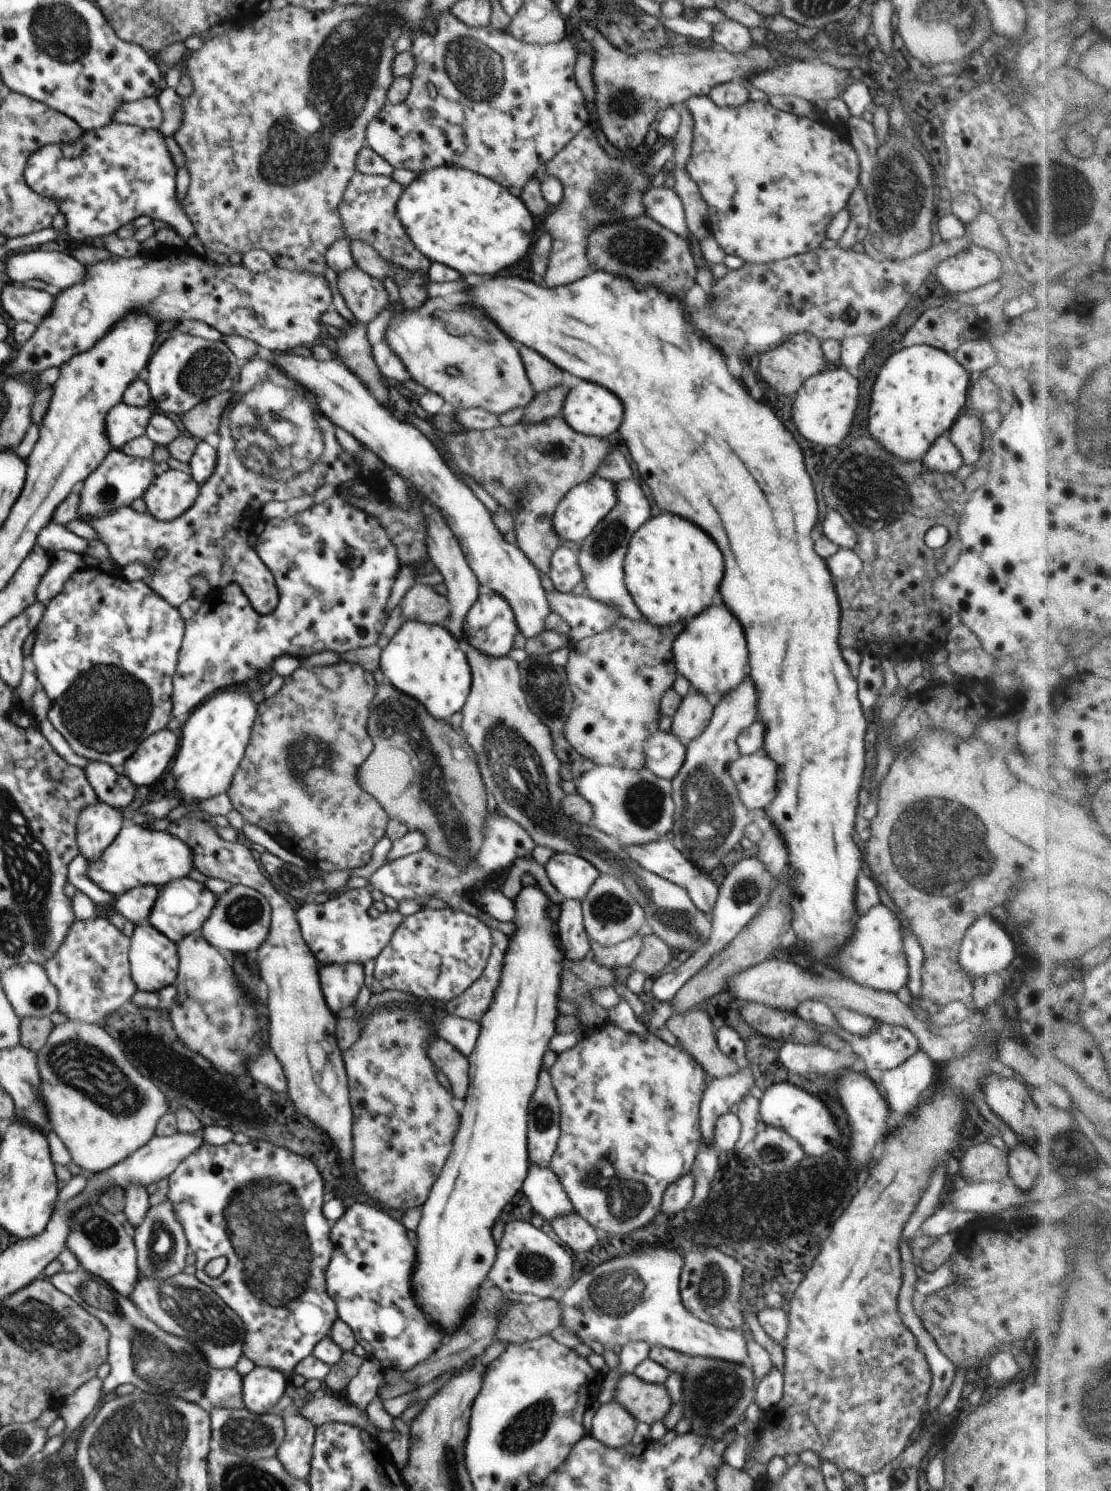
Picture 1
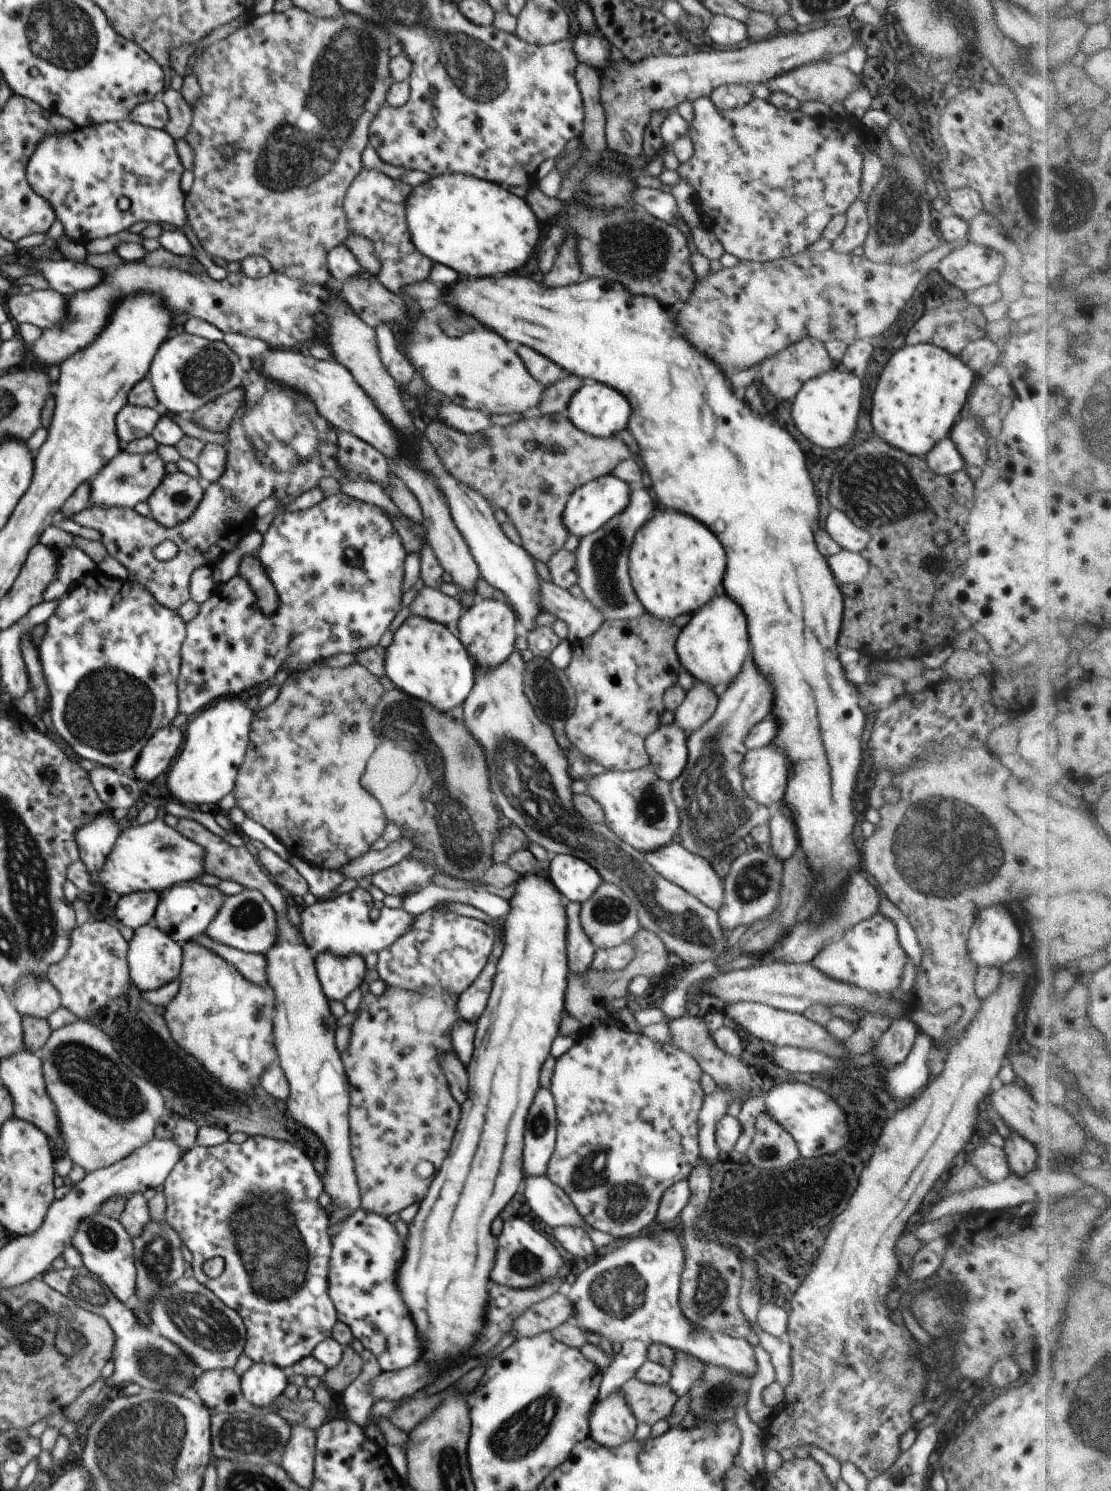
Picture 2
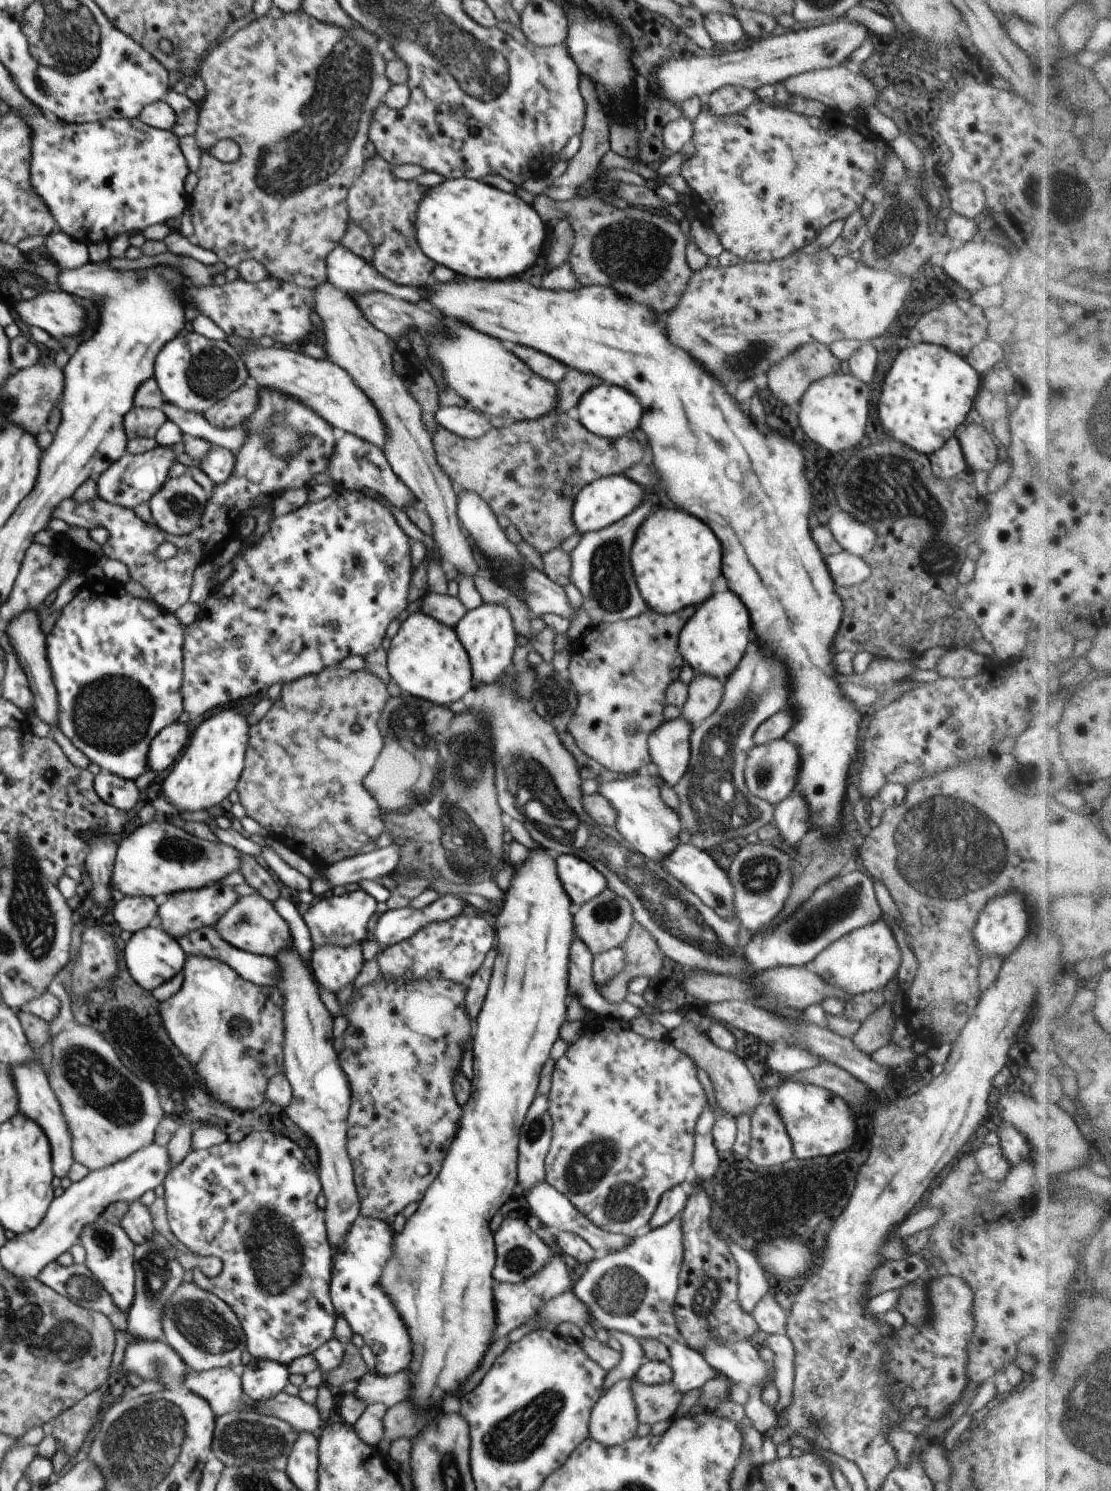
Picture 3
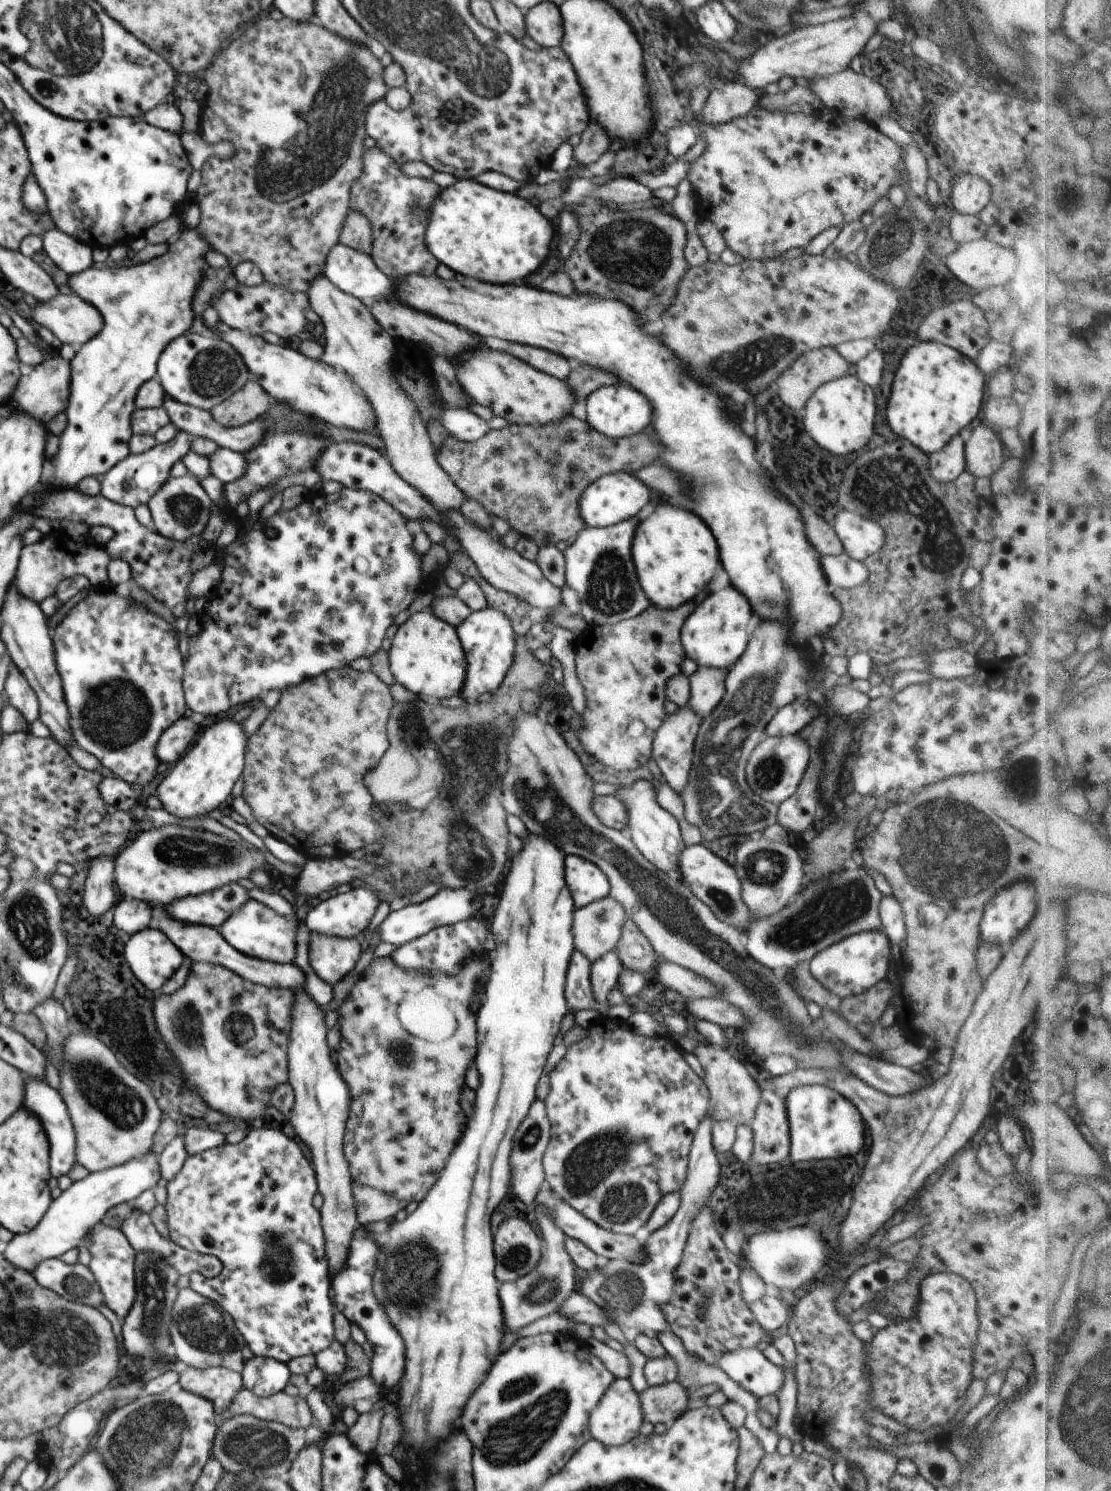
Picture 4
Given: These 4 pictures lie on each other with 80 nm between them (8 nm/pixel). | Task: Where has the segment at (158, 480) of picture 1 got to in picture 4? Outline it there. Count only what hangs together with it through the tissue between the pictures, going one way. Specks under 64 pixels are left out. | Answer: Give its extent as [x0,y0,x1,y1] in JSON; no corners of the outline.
[148,474,213,543]

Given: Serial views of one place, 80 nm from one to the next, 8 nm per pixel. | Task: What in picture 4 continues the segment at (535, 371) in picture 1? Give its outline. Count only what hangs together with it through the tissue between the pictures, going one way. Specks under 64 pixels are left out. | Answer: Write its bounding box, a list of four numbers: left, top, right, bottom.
[489,337,571,381]

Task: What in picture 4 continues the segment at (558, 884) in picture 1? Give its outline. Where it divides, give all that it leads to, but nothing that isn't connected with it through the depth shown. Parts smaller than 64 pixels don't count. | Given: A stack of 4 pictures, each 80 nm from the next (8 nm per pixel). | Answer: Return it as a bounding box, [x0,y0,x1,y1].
[565,856,609,909]

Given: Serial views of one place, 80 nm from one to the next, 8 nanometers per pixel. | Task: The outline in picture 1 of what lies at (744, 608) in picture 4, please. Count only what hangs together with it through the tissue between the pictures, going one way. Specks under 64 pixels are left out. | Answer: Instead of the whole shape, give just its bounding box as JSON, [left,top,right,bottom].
[672,604,748,704]

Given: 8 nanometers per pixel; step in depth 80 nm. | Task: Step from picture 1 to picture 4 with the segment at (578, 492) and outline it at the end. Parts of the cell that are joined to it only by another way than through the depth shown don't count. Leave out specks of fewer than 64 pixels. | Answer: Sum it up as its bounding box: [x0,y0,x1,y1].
[579,471,650,527]

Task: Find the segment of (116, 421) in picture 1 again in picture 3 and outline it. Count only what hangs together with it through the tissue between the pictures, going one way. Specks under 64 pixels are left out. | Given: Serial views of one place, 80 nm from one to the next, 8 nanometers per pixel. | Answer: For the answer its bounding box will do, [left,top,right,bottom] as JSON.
[124,407,168,438]

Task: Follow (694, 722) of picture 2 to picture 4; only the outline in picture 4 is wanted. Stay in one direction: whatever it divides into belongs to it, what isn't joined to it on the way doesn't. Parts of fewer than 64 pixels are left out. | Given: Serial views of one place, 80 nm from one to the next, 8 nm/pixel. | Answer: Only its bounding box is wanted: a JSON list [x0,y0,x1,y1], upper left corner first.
[688,667,728,718]

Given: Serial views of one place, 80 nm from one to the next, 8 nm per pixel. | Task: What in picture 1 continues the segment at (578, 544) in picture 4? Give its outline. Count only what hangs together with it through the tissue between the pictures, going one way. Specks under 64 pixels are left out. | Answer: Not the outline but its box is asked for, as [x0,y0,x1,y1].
[579,479,650,620]

